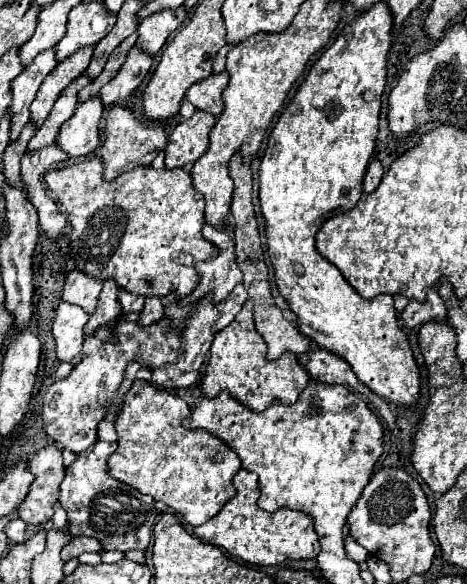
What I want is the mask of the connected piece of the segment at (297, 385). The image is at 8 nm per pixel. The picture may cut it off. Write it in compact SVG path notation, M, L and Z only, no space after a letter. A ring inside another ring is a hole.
M246 300L236 320L214 336L200 386L202 396L214 398L226 390L232 398L242 402L242 406L254 412L264 412L272 404L294 404L310 378L306 376L306 370L302 370L294 354L284 354L274 362L266 360L266 344L254 328L252 308L254 306Z

